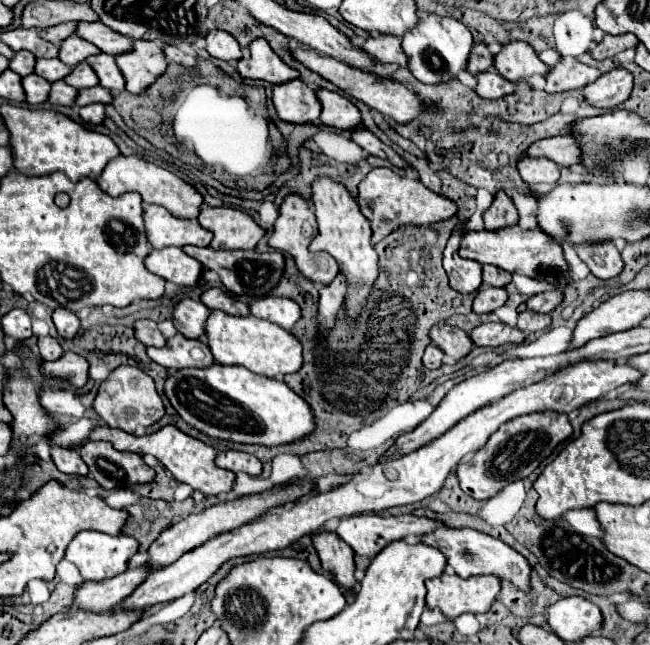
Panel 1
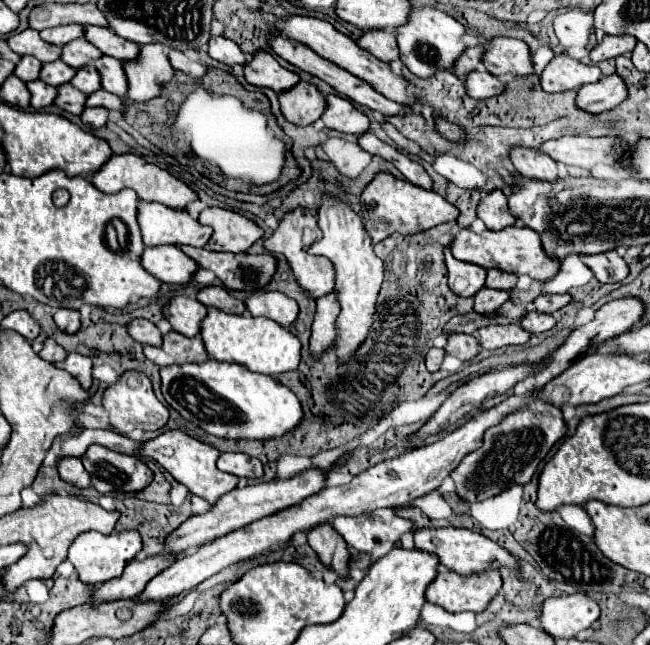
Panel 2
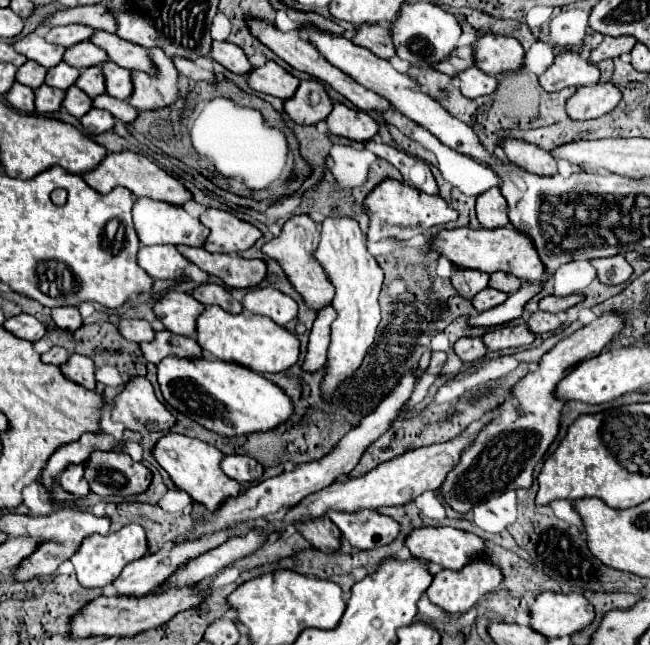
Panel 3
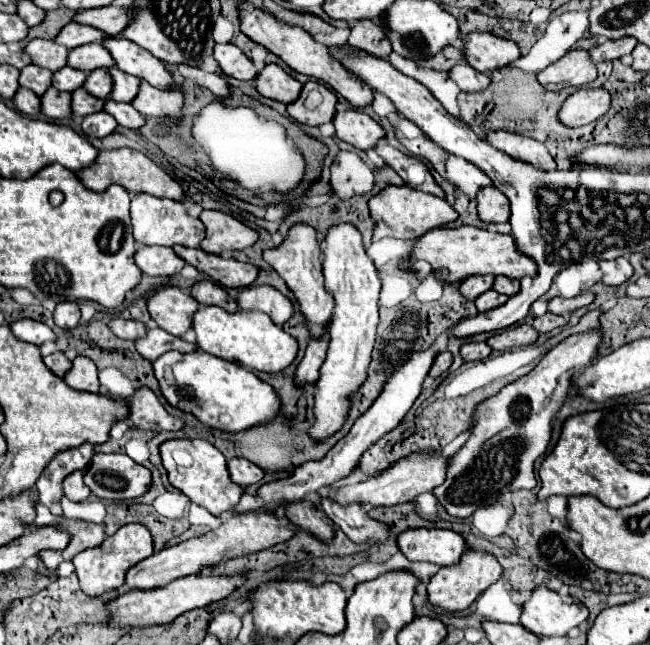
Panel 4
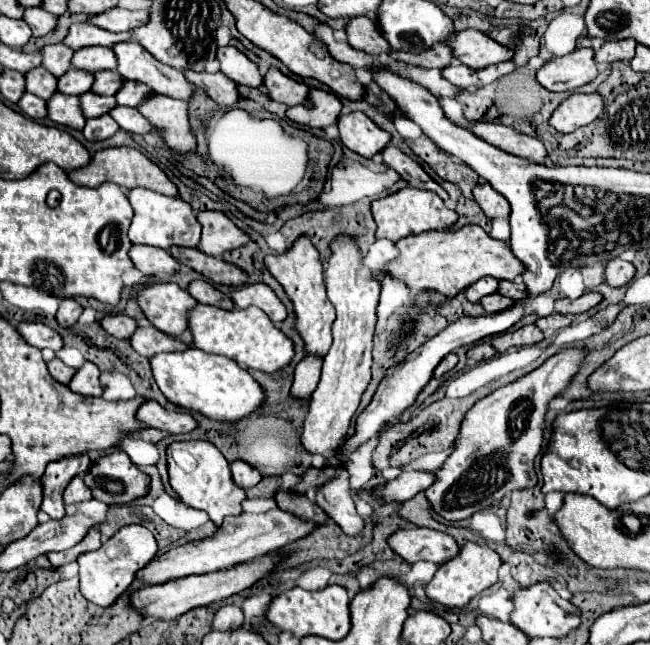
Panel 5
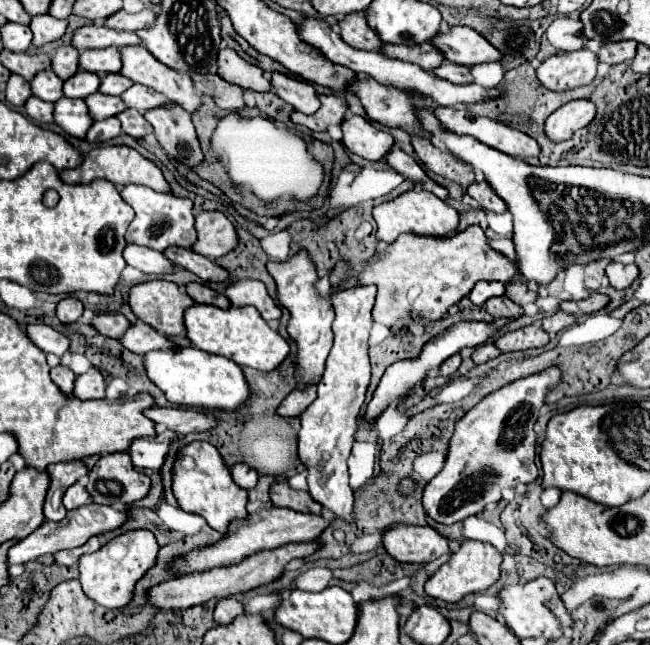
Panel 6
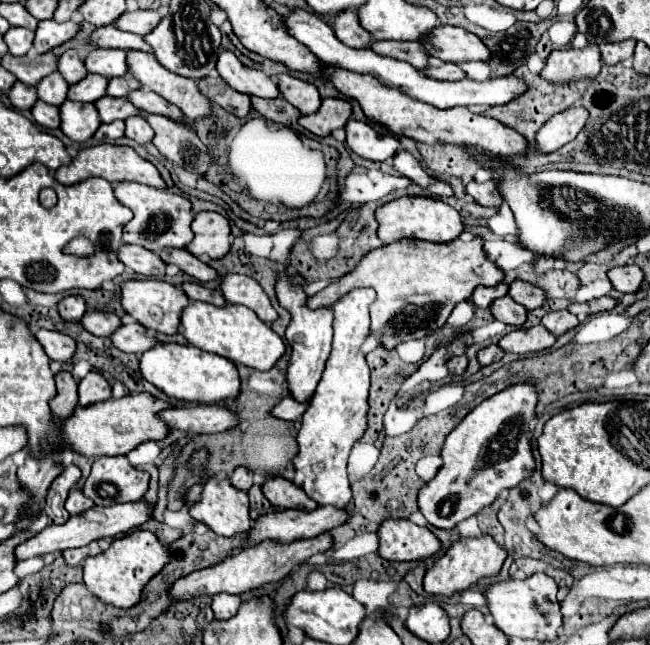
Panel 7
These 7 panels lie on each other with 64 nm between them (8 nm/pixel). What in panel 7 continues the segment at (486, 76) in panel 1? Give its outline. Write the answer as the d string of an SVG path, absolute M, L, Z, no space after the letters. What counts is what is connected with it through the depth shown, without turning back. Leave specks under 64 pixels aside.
M452 62L434 64L430 68L424 68L422 72L424 72L424 76L434 78L434 80L462 80L462 78L466 78L466 74Z

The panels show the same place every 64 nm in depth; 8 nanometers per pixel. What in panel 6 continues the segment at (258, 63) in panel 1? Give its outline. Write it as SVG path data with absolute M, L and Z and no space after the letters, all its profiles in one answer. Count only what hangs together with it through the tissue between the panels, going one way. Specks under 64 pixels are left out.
M274 72L272 74L272 90L284 102L292 104L302 114L314 114L320 108L318 94L310 82L300 82L286 74Z

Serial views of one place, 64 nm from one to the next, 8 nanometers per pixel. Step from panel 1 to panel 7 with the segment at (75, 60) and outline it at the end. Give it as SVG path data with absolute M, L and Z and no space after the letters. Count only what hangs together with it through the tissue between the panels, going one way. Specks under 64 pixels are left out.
M94 50L86 56L86 68L88 72L116 78L128 74L128 62L124 50Z

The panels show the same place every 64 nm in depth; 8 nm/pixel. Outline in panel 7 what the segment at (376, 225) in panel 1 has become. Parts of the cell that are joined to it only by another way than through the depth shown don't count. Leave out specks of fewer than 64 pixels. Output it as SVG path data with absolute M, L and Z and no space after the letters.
M398 198L392 200L384 206L380 206L376 210L376 220L378 220L378 236L380 240L386 242L396 242L396 240L404 240L404 238L412 238L412 240L422 240L422 242L434 242L434 244L446 244L452 242L460 236L460 232L464 230L462 218L460 214L448 206L442 200L432 200L432 198Z

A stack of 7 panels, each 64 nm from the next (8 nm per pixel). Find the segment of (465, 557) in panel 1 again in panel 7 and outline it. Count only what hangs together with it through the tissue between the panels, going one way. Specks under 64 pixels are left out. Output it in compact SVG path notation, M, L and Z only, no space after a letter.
M402 518L384 520L378 528L378 538L378 554L384 560L424 560L440 552L440 540L428 528Z

